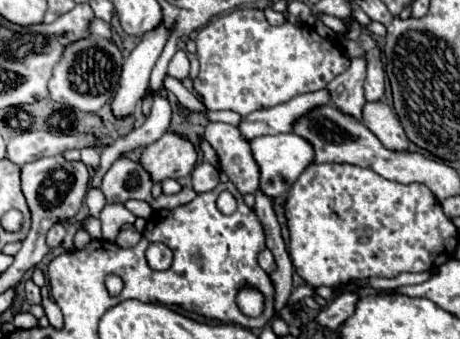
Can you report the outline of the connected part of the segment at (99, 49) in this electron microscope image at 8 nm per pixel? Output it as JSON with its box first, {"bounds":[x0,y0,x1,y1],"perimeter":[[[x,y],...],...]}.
{"bounds":[48,35,122,113],"perimeter":[[[96,35],[84,37],[80,41],[70,43],[64,49],[58,65],[54,67],[52,77],[48,81],[50,99],[62,105],[78,107],[80,111],[86,111],[86,113],[96,113],[114,95],[118,87],[120,71],[122,71],[122,53],[116,43]]]}

